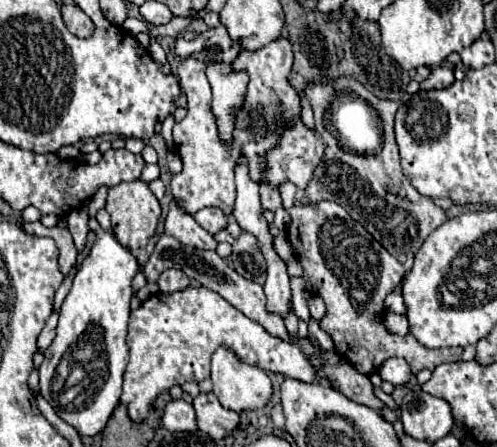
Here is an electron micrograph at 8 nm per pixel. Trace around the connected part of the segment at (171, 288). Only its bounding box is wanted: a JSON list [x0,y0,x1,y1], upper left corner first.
[157,269,189,295]

